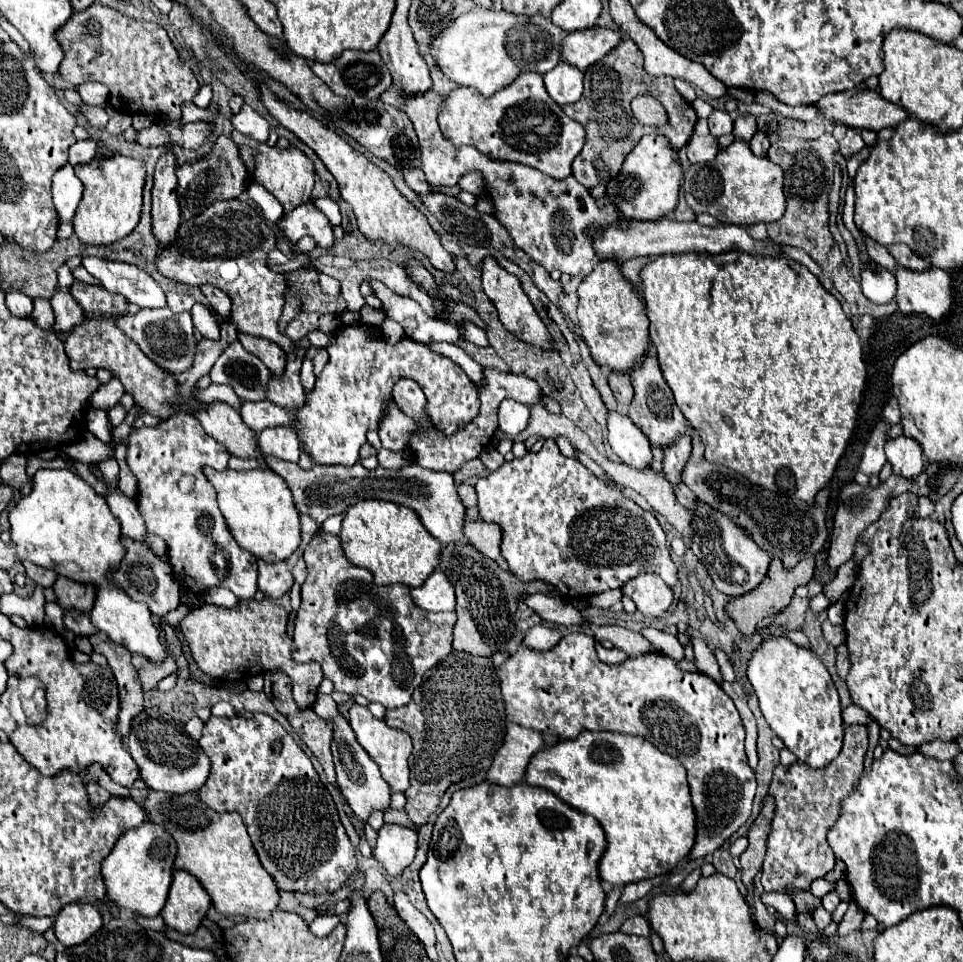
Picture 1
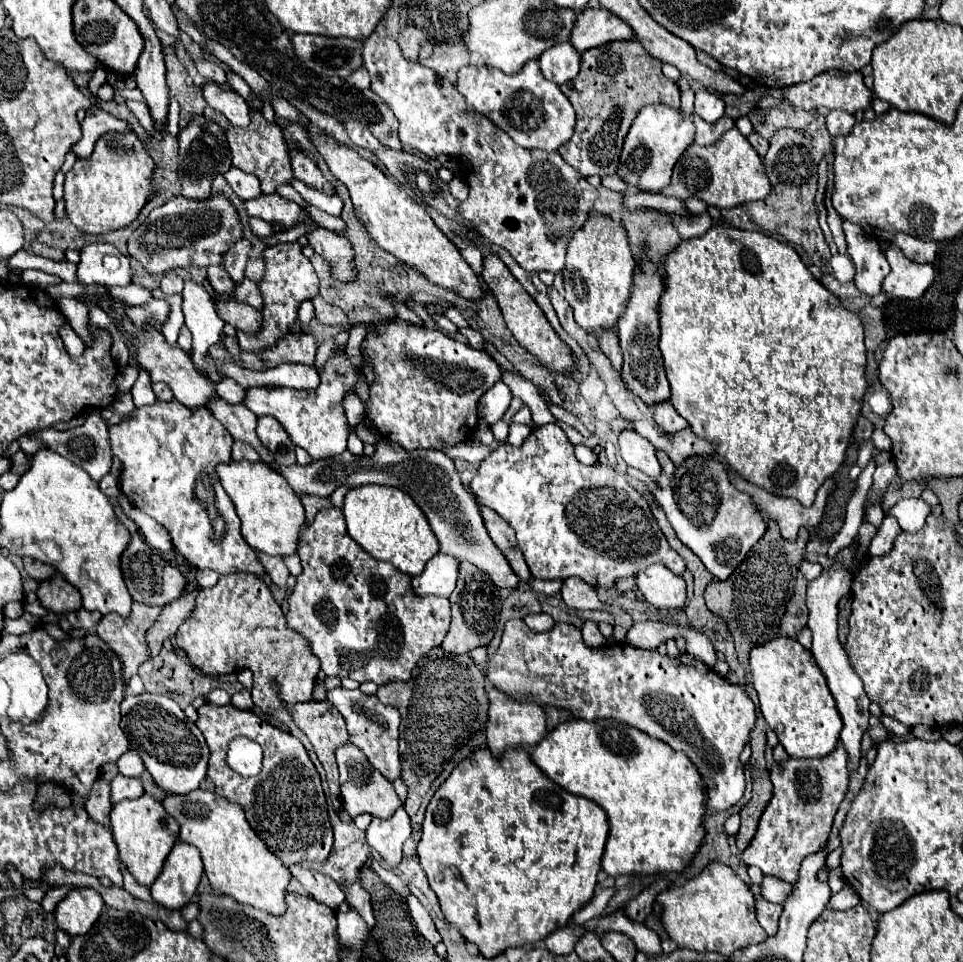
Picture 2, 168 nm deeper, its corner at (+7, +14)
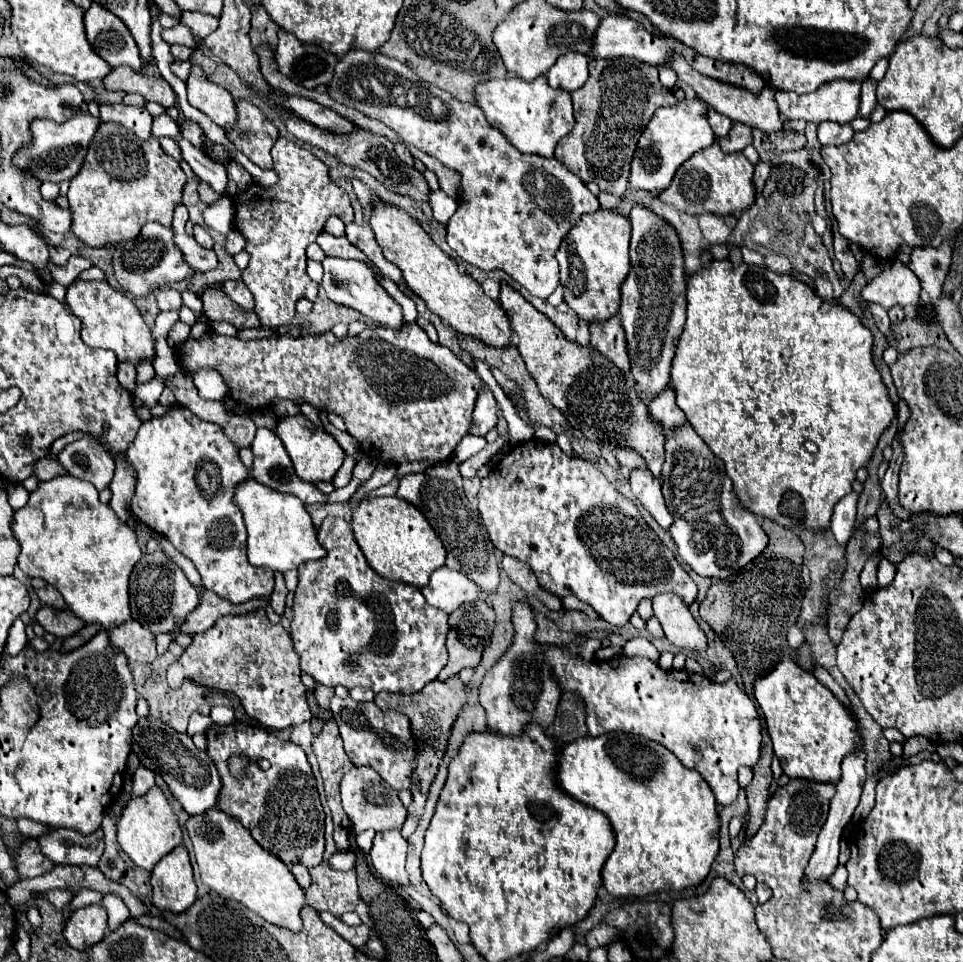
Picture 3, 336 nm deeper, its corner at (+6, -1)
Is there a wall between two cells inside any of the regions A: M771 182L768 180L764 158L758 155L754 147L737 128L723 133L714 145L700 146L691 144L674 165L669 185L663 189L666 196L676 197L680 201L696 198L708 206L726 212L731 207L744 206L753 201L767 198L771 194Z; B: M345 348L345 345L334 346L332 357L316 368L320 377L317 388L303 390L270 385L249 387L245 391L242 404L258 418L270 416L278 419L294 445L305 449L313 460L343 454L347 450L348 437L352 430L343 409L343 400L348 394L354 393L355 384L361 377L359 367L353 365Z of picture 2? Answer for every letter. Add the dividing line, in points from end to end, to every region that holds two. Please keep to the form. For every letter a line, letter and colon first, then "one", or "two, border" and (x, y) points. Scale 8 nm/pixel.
A: one
B: one

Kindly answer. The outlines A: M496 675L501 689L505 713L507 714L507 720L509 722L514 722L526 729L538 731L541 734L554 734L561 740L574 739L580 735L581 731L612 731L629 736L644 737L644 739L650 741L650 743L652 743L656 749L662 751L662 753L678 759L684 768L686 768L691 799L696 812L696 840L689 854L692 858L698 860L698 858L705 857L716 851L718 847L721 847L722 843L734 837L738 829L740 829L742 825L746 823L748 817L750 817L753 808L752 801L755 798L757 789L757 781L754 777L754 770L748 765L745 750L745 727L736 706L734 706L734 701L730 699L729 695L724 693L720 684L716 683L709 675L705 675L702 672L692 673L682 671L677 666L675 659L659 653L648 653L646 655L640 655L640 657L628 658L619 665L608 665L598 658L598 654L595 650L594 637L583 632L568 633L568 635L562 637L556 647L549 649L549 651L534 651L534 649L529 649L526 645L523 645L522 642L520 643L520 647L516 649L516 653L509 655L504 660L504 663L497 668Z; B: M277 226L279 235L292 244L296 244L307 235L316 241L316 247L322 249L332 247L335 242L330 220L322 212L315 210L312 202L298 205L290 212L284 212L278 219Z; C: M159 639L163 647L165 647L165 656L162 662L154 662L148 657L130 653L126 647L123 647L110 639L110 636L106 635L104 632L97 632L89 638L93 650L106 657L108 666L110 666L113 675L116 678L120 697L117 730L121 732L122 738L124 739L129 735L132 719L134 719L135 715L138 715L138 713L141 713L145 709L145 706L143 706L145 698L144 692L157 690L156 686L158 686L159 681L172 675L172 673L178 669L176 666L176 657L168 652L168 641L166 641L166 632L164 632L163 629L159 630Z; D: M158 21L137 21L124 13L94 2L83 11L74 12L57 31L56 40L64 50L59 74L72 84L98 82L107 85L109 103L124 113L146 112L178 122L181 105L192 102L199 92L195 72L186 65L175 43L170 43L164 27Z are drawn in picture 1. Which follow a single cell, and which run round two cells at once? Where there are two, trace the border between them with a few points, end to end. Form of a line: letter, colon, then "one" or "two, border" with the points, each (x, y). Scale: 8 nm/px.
A: one
B: one
C: two, border (133, 654), (131, 663), (138, 675), (143, 692)
D: one

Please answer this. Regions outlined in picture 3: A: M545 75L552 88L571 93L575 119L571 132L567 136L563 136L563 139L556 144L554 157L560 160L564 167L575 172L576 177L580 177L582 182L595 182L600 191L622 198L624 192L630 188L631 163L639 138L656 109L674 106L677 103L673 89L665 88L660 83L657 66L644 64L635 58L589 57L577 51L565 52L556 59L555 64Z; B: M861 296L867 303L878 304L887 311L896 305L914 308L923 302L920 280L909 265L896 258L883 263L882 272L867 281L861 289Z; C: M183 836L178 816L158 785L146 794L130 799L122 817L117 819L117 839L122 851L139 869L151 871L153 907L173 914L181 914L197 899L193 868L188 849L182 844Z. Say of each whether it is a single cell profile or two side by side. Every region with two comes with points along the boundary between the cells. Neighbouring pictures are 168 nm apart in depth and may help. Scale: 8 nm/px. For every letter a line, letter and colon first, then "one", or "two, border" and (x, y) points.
A: two, border (589, 57), (588, 77), (580, 87), (571, 93)
B: one
C: two, border (181, 844), (174, 847), (161, 858), (151, 871)

